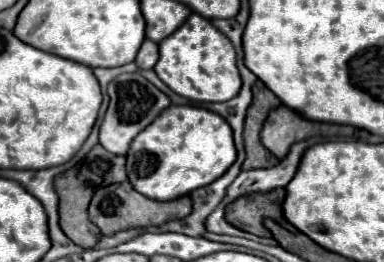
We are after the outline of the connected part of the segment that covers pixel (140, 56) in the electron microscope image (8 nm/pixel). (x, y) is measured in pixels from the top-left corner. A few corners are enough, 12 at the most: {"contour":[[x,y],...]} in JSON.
{"contour":[[145,39],[137,57],[139,69],[153,69],[159,49]]}

